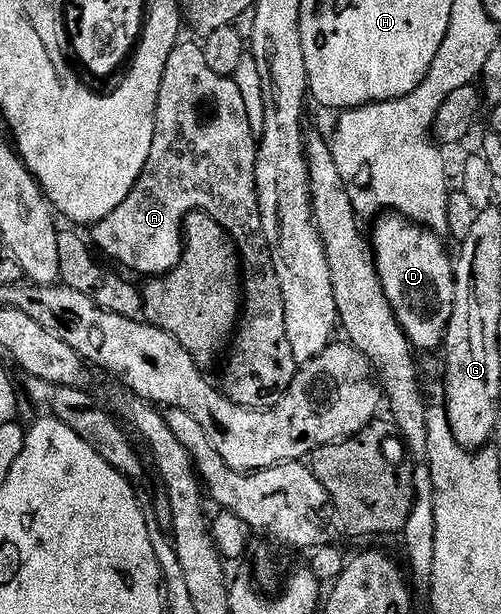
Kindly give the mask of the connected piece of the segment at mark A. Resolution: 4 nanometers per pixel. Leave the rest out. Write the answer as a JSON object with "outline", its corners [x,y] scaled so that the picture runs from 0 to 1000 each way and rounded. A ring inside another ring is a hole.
{"outline":[[[361,67],[349,75],[345,86],[337,86],[329,125],[321,125],[309,179],[305,243],[297,243],[297,262],[289,262],[289,275],[281,275],[281,288],[273,288],[257,321],[250,321],[250,327],[242,327],[242,334],[234,334],[234,340],[226,340],[218,353],[180,371],[180,394],[192,404],[198,401],[218,420],[248,428],[257,440],[271,441],[277,448],[335,448],[365,417],[365,362],[373,345],[407,344],[429,352],[475,401],[483,454],[481,518],[451,580],[453,599],[445,604],[441,635],[473,660],[531,666],[561,653],[581,632],[593,593],[585,568],[577,564],[577,549],[569,542],[569,484],[561,484],[561,458],[553,458],[553,438],[545,432],[533,391],[523,384],[509,287],[515,248],[513,221],[505,210],[497,210],[497,184],[489,184],[489,163],[483,161],[481,145],[473,145],[467,127],[425,119],[395,68]],[[415,163],[423,166],[413,174],[421,189],[405,194],[397,171]]]}

